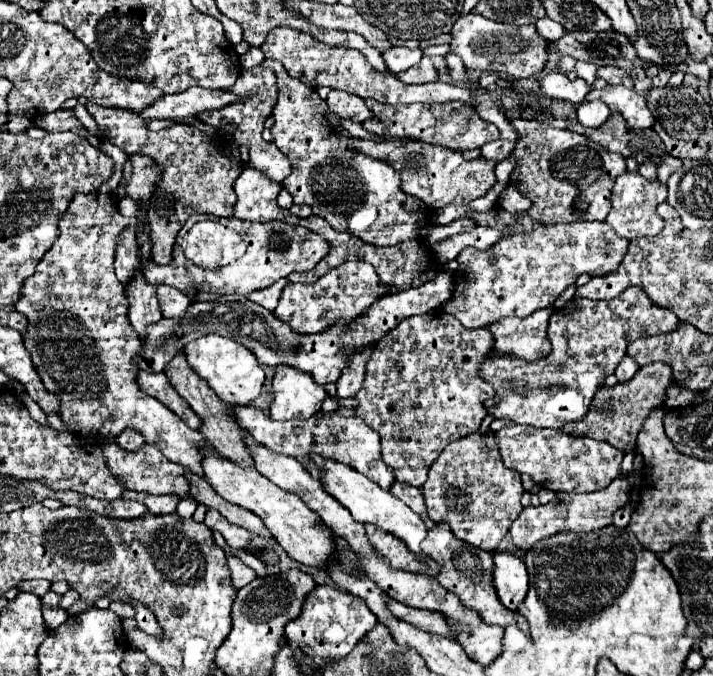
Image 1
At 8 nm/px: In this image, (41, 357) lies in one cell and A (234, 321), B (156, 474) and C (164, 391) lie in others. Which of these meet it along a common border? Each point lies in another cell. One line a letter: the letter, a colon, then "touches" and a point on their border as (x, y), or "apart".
A: touches (140, 355)
B: touches (166, 456)
C: touches (162, 403)

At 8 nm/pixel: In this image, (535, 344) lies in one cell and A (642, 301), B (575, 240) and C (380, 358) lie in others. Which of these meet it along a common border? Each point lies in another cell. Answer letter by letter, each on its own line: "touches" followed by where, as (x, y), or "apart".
A: touches (535, 358)
B: touches (517, 316)
C: touches (492, 336)

